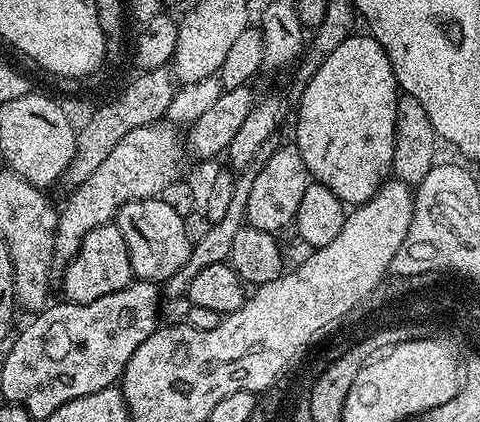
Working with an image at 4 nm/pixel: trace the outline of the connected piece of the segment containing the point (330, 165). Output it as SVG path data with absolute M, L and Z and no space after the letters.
M351 33L318 66L313 77L301 88L302 104L298 107L296 146L300 149L300 157L304 157L309 178L315 183L328 185L328 189L332 189L332 193L336 193L336 197L340 197L340 201L347 205L357 205L371 199L391 174L396 105L400 94L386 50L373 35L358 34Z

